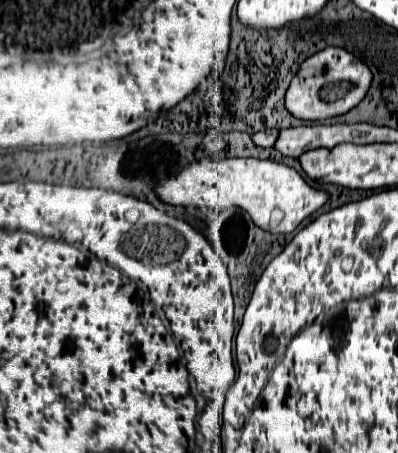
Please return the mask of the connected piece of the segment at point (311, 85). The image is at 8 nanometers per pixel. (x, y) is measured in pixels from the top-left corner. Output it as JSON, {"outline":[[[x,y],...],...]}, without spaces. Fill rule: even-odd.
{"outline":[[[329,46],[317,54],[313,54],[311,58],[307,58],[301,66],[299,66],[299,72],[295,74],[295,78],[291,80],[291,86],[287,90],[287,96],[285,96],[285,106],[287,110],[299,118],[299,120],[325,120],[325,118],[331,118],[331,116],[339,116],[339,114],[345,114],[349,112],[351,108],[355,108],[367,94],[369,86],[371,86],[371,80],[373,80],[373,74],[369,70],[369,66],[359,60],[355,54],[347,52],[345,48],[335,48],[335,46]],[[339,80],[351,80],[355,84],[355,88],[351,90],[351,94],[347,94],[345,98],[341,100],[335,100],[333,104],[331,102],[323,102],[319,98],[319,90],[329,84],[329,82],[339,82]]]}

